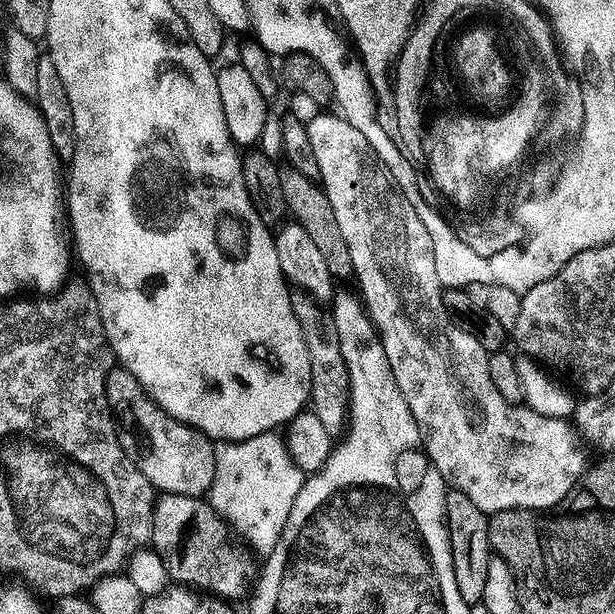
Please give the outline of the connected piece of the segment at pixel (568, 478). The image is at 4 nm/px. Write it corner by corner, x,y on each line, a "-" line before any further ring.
341,117
335,119
335,123
315,121
305,124
306,139
310,142
310,151
314,154
315,165
318,166
319,176
317,175
317,178
320,180
320,186
332,205
332,213
336,213
336,225
340,225
340,233
344,237
344,241
348,241
348,253
352,253
353,278
358,279
359,289
357,288
357,290
360,292
360,298
367,315
374,322
374,327
382,338
384,353
388,353
388,365
392,369
392,377
396,377
396,385
400,385
400,393
404,393
404,401
408,401
408,409
412,409
412,417
416,417
422,447
425,449
431,465
438,470
440,477
446,482
447,488
467,495
476,504
476,509
481,511
487,513
507,511
508,509
545,511
555,507
581,479
582,472
588,463
588,459
582,456
581,449
583,450
583,448
580,446
580,440
573,426
566,419
549,419
534,412
527,405
509,403
504,401
504,397
500,397
496,385
492,385
492,377
488,374
490,355
484,349
484,345
480,345
480,341
476,341
476,337
472,337
472,333
464,330
459,323
455,323
454,318
445,309
442,300
444,288
440,277
436,277
436,253
432,253
432,237
428,237
428,229
424,229
424,221
420,221
420,213
416,213
412,201
408,201
408,197
403,195
396,186
394,176
384,173
374,152
370,150
364,133
360,133
360,129
356,129
356,125
346,122

